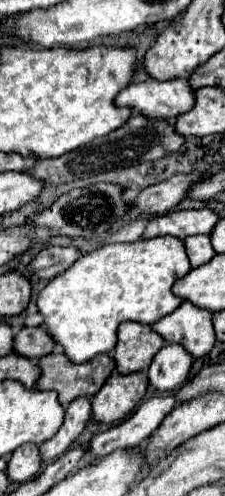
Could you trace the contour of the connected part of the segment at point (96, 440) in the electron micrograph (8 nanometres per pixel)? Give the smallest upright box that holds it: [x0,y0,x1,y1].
[88,396,176,460]

